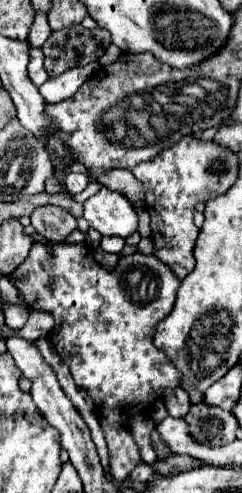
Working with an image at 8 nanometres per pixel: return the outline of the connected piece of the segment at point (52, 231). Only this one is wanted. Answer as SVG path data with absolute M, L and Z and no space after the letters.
M41 206L31 214L31 226L43 238L63 242L77 228L77 220L59 206Z

